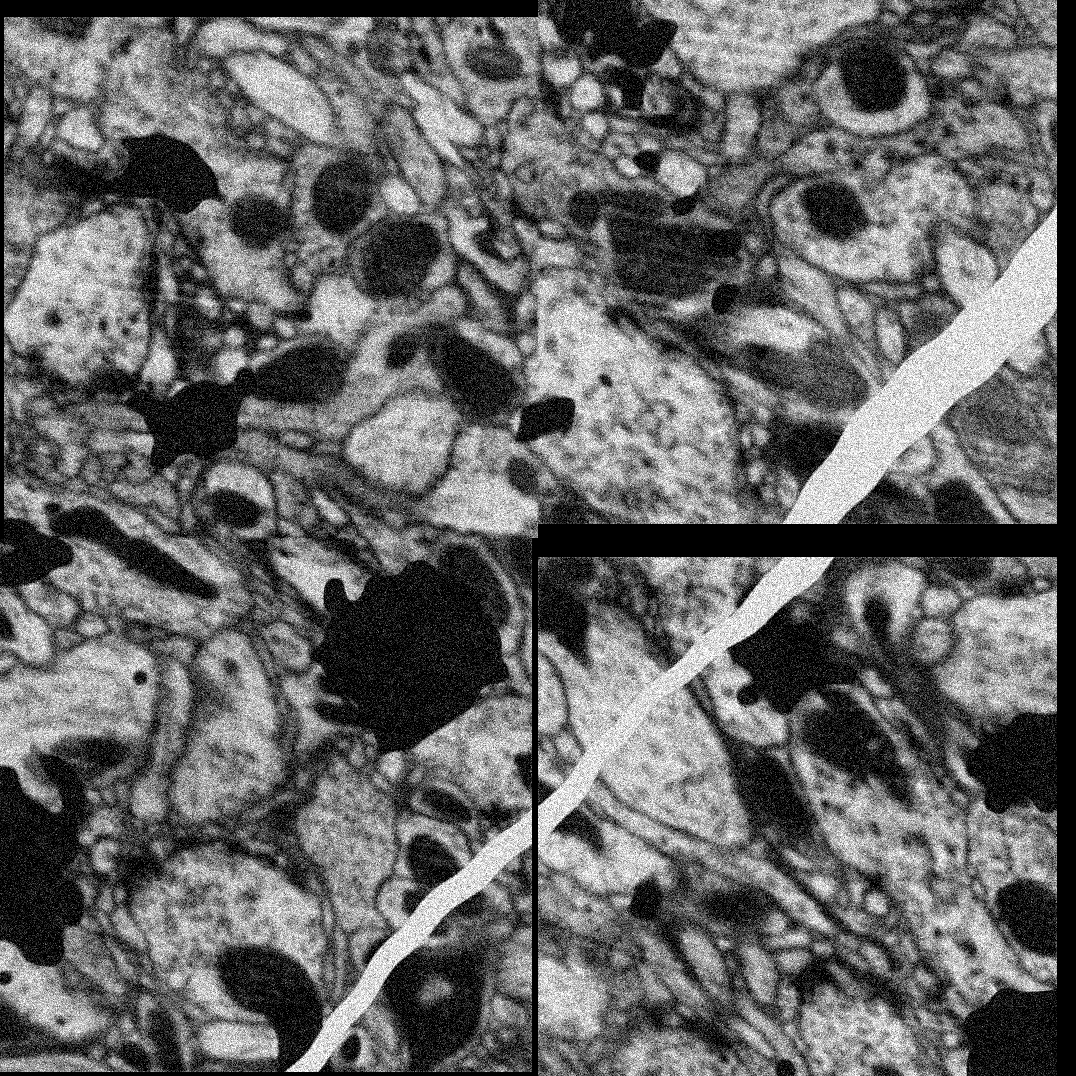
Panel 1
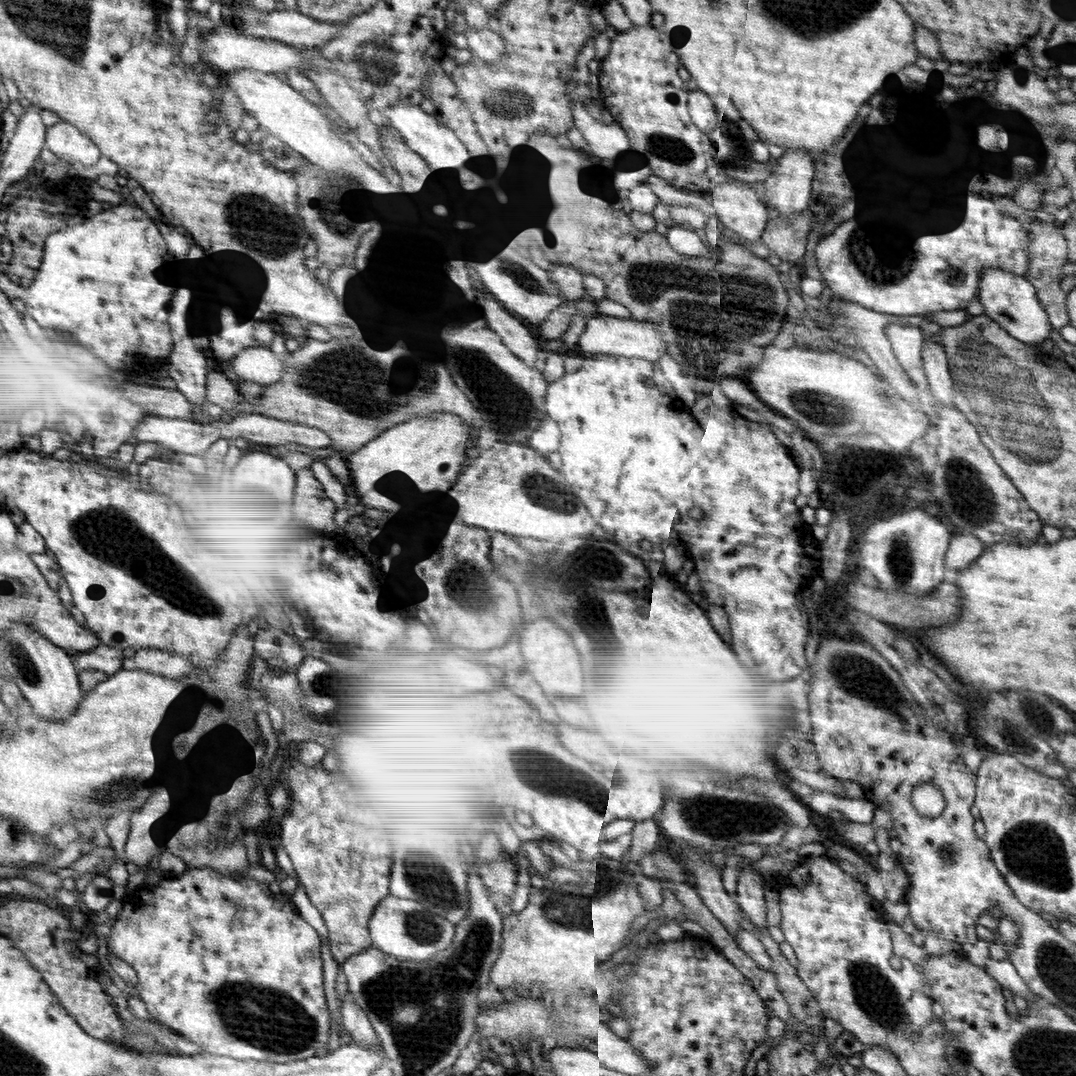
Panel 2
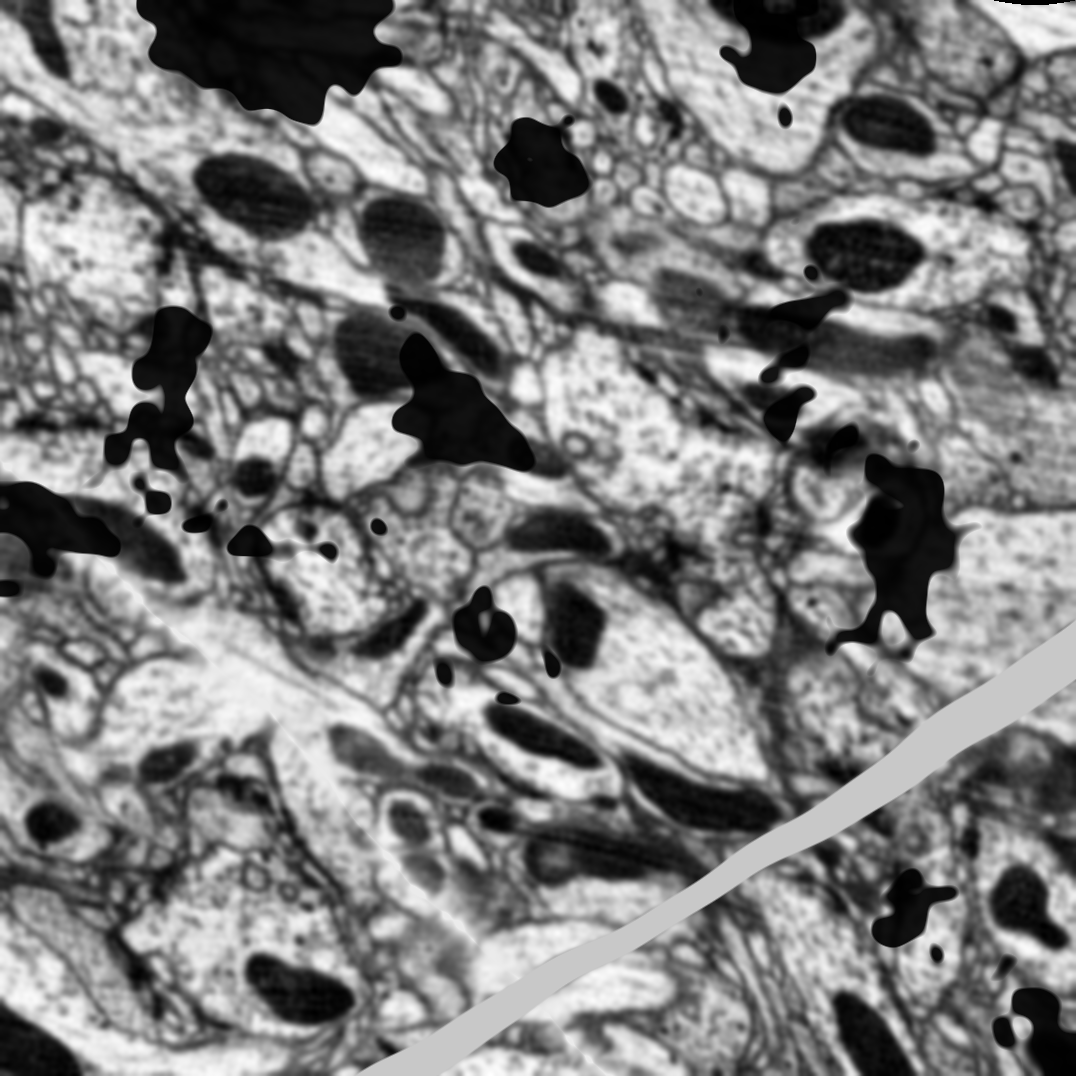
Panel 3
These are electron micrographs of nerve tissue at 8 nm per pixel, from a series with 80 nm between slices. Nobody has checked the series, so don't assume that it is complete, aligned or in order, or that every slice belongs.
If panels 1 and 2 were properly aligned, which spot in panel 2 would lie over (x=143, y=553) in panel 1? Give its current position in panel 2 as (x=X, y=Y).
(x=172, y=576)

